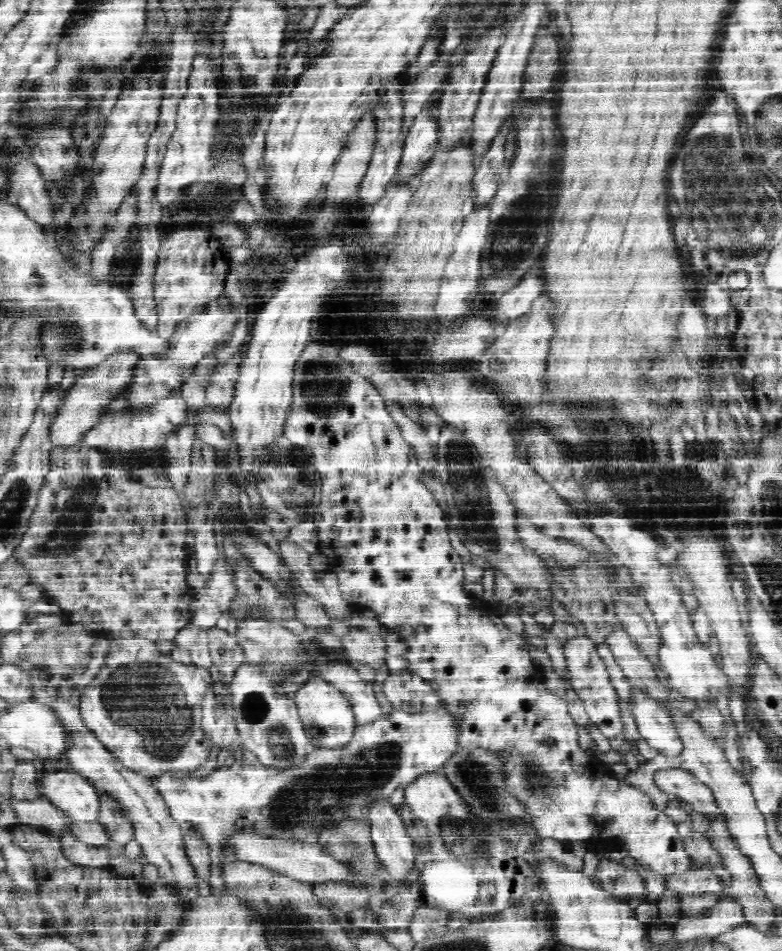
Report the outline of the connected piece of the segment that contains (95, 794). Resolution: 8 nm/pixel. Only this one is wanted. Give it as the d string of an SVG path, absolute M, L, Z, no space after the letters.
M54 772L54 774L40 773L40 787L42 795L49 798L60 810L65 810L74 820L94 822L99 818L101 807L101 792L97 790L91 780L76 772Z

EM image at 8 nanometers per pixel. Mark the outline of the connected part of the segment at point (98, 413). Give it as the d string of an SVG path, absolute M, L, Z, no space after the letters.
M131 350L111 354L103 363L95 366L88 374L76 379L74 386L66 396L66 402L59 408L52 427L51 439L60 447L68 447L84 440L86 434L92 430L104 416L106 410L118 399L126 398L134 388L137 366L142 356Z

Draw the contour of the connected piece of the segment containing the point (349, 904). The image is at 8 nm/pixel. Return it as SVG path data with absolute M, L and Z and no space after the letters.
M334 880L314 882L312 892L324 908L338 908L338 910L344 910L344 912L362 908L364 902L368 900L366 890L356 888L352 884L346 884L346 882L334 882Z

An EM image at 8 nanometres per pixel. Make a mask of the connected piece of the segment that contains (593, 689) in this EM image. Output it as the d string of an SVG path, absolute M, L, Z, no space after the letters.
M576 637L570 644L566 646L566 658L568 658L568 668L570 668L570 678L574 686L574 690L580 694L579 698L582 700L589 718L600 726L600 730L608 736L608 739L617 739L622 737L624 739L624 722L622 722L622 708L620 708L620 697L616 694L616 688L610 681L610 676L606 671L606 664L596 652L598 644L594 644L590 638Z

